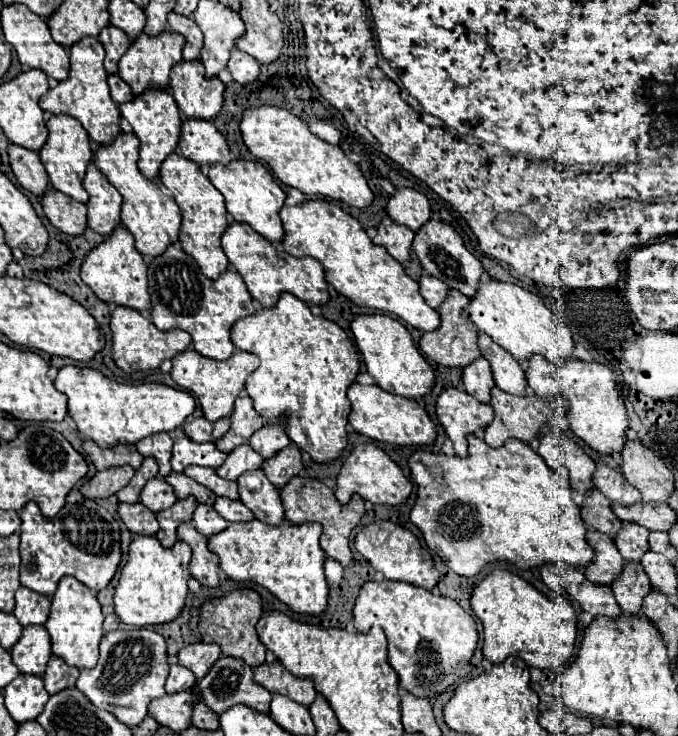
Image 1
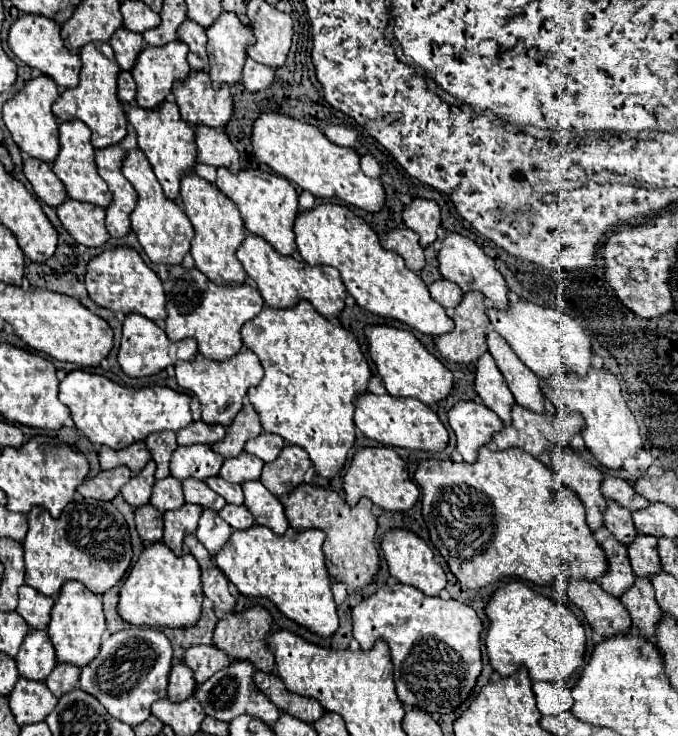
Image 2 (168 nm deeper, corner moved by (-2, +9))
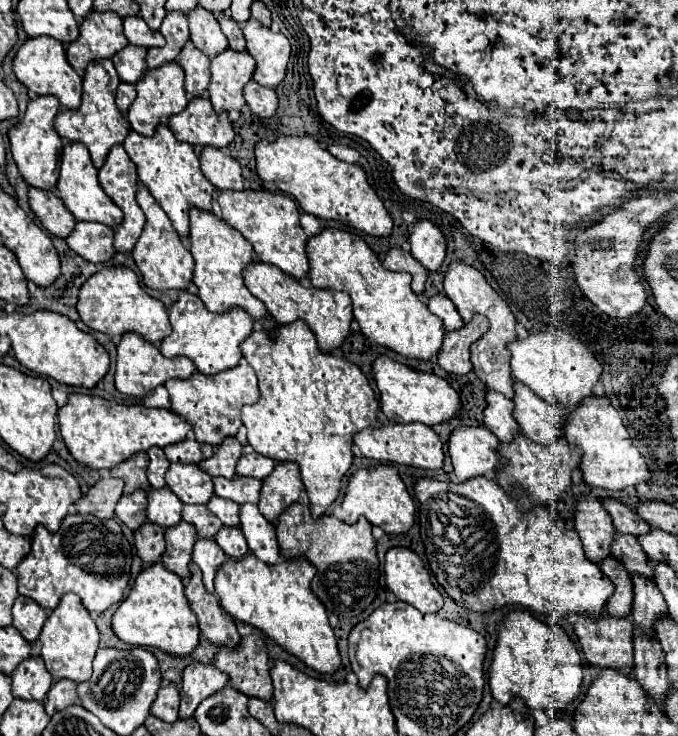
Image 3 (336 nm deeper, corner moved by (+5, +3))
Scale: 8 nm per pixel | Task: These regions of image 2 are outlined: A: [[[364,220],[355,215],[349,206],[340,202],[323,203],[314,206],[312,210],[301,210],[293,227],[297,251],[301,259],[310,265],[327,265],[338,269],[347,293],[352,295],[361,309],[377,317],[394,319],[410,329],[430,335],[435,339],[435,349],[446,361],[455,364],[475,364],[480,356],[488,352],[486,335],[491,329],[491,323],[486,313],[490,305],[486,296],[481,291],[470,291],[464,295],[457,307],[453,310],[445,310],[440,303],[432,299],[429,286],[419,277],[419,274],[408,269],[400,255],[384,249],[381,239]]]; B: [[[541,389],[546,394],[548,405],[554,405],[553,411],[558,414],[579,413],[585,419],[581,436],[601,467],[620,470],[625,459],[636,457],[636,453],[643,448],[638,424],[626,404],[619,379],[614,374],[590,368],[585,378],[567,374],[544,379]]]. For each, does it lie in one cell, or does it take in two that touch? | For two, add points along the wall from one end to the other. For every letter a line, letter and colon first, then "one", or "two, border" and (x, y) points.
A: two, border (448, 311), (448, 316), (453, 322), (453, 329), (434, 338)
B: one

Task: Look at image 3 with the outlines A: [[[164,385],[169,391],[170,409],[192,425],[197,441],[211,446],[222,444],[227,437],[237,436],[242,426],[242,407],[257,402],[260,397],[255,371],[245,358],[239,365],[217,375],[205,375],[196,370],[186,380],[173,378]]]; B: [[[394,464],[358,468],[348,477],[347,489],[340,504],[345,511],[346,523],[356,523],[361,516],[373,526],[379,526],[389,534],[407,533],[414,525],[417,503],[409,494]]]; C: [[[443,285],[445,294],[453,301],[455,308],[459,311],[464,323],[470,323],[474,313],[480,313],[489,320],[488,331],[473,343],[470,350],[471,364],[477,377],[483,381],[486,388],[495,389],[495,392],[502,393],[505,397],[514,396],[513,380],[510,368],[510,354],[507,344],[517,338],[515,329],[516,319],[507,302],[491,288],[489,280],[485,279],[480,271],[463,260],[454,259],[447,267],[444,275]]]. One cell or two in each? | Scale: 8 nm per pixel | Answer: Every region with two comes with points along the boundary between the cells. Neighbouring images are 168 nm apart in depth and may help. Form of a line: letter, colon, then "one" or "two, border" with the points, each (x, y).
A: one
B: one
C: one

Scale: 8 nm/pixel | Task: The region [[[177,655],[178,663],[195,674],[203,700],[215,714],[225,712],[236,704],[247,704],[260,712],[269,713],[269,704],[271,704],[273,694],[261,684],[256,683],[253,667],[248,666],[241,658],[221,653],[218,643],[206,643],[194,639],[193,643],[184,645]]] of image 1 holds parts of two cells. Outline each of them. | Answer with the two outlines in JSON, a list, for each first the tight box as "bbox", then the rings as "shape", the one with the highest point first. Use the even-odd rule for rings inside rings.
[{"bbox":[177,639,221,681],"shape":[[[194,639],[193,643],[184,645],[177,655],[178,663],[192,670],[199,681],[206,676],[212,664],[221,656],[221,647],[218,643],[206,643]]]},{"bbox":[197,653,273,714],"shape":[[[221,653],[206,676],[197,681],[197,685],[203,694],[205,704],[214,710],[215,714],[225,712],[236,704],[247,704],[260,712],[269,713],[269,704],[271,704],[273,694],[261,684],[256,683],[253,677],[253,667],[248,666],[241,658]]]}]

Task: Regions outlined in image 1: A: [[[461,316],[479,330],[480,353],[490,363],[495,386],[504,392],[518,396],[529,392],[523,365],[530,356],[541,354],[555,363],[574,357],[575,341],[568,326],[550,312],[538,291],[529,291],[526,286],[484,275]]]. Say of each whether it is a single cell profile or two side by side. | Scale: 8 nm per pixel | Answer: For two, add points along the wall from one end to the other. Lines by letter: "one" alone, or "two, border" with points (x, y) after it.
A: two, border (479, 332), (487, 333), (522, 365)

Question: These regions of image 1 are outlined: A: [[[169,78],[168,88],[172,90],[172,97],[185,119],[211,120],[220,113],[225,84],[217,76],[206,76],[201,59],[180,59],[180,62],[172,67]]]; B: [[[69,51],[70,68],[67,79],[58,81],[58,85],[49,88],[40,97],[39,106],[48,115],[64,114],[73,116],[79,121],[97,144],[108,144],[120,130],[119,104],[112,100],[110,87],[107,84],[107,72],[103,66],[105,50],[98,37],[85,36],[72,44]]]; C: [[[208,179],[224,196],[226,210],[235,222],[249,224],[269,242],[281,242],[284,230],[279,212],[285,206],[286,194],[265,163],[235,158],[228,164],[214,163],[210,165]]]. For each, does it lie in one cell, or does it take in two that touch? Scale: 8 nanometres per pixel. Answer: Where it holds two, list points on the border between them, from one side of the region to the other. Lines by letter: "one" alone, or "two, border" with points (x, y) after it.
A: one
B: one
C: one

